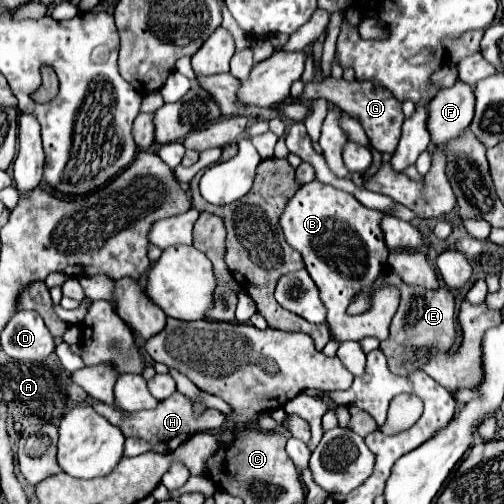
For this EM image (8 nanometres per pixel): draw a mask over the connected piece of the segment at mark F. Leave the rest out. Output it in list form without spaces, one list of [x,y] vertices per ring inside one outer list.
[[[460,79],[452,87],[438,91],[428,105],[428,131],[432,143],[440,145],[460,135],[474,119],[474,101],[472,85]]]

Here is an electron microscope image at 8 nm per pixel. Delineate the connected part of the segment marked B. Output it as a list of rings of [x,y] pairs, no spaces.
[[[320,181],[300,187],[280,217],[286,241],[302,255],[306,271],[320,291],[320,299],[328,311],[326,323],[330,327],[332,339],[338,343],[362,341],[364,337],[388,337],[388,325],[400,301],[398,291],[376,291],[368,311],[360,315],[346,313],[356,293],[360,293],[364,287],[370,287],[384,269],[388,247],[380,227],[382,217],[384,215],[380,215],[380,211],[364,207],[354,195]]]

